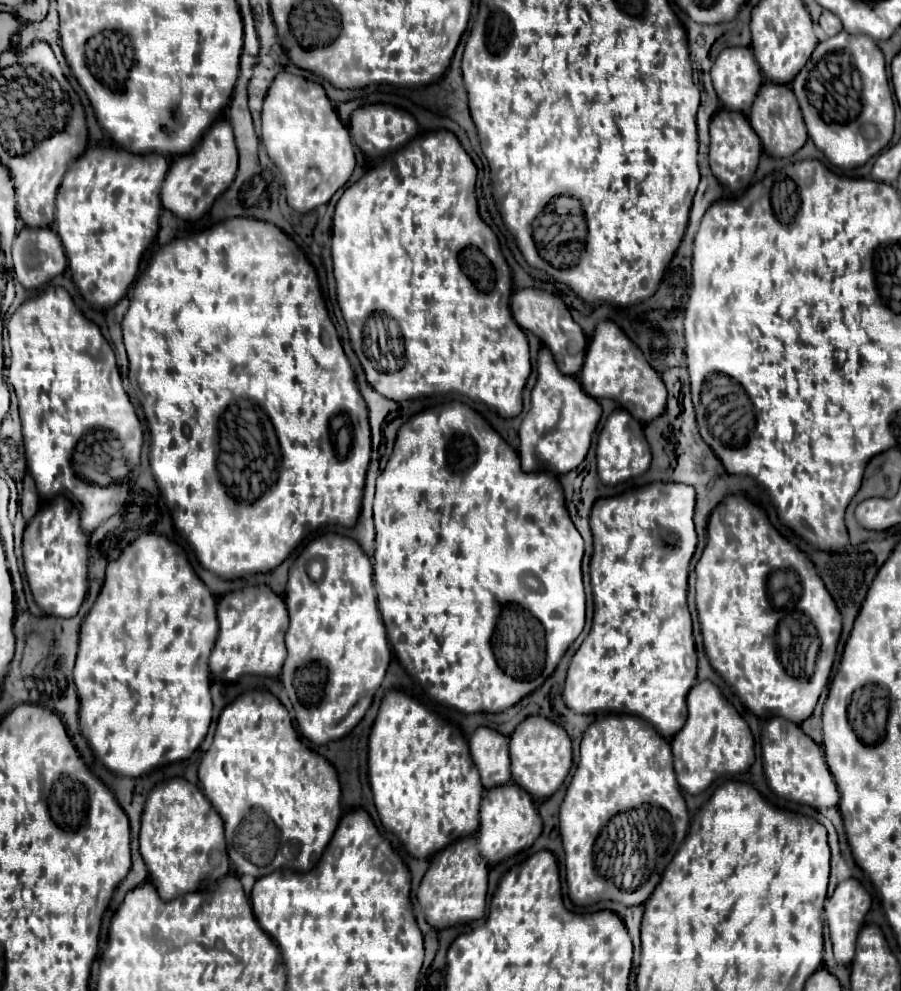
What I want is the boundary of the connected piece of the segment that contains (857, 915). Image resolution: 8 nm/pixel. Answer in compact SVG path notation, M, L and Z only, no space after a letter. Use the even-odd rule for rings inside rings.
M856 879L838 883L834 895L826 901L826 919L830 925L830 939L834 947L834 959L838 965L848 967L854 959L854 947L858 931L870 909L870 895Z

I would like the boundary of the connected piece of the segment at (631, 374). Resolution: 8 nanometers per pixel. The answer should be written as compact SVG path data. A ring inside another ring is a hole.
M612 321L598 323L596 333L588 345L580 383L586 395L620 403L620 407L630 411L630 415L634 415L634 419L638 419L640 423L650 423L658 419L666 409L666 387L660 375L650 367L642 351Z

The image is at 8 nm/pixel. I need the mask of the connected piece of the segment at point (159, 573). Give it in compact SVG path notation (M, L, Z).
M144 533L134 543L130 543L130 547L126 547L126 551L122 551L122 555L116 561L108 563L104 587L102 587L94 607L90 609L86 619L82 621L80 647L78 647L78 657L76 657L76 665L74 665L74 683L76 683L76 689L78 689L78 697L80 697L80 715L78 715L80 731L86 737L86 741L90 743L94 755L112 773L118 773L118 775L124 775L124 777L140 777L140 775L148 773L150 769L154 769L158 765L184 761L200 747L200 743L204 741L204 737L208 733L210 717L212 717L208 657L210 657L216 635L218 635L216 599L208 591L208 587L198 579L198 575L194 573L192 565L186 559L186 553L184 553L184 549L180 545L168 541L162 535Z

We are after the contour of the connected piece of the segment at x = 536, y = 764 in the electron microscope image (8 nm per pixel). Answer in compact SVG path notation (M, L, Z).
M542 715L524 719L510 737L510 761L512 761L512 781L532 797L546 799L558 791L572 767L572 745L570 737L562 727L548 721Z

